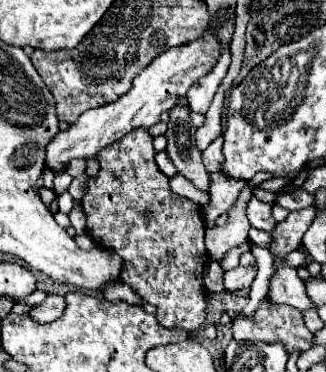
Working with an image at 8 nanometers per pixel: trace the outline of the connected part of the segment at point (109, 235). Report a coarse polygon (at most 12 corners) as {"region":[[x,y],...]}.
{"region":[[134,129],[98,152],[86,233],[164,327],[204,323],[196,203]]}

